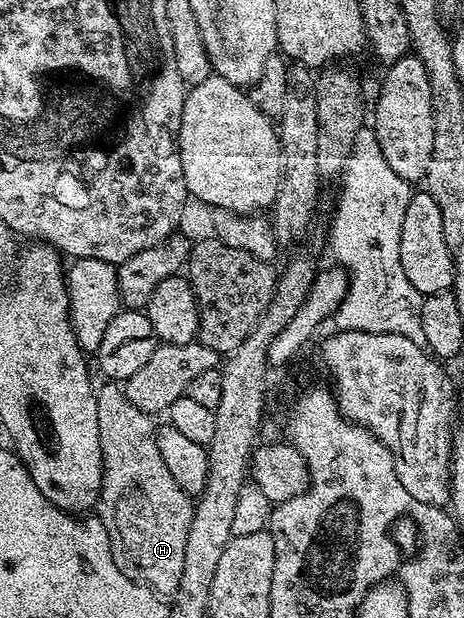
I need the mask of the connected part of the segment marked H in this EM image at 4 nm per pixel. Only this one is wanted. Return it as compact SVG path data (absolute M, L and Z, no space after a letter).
M103 383L98 386L97 431L101 435L101 455L103 456L103 478L99 488L97 516L109 535L111 554L117 567L131 581L147 586L160 595L174 595L181 583L181 571L185 567L185 539L189 539L189 527L193 523L195 506L192 494L185 492L169 475L161 451L157 451L157 428L152 414L142 413L115 383Z

